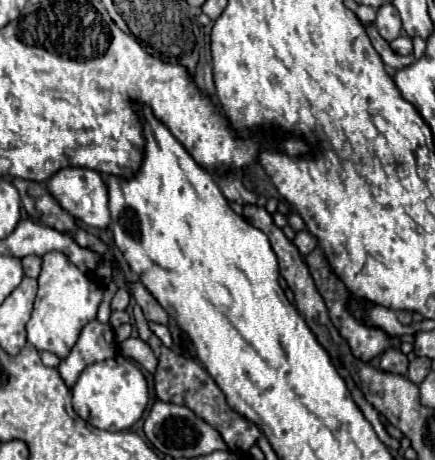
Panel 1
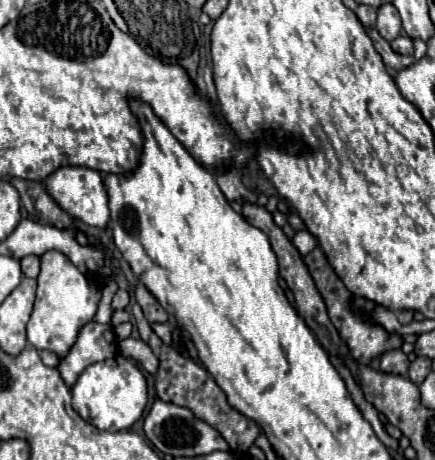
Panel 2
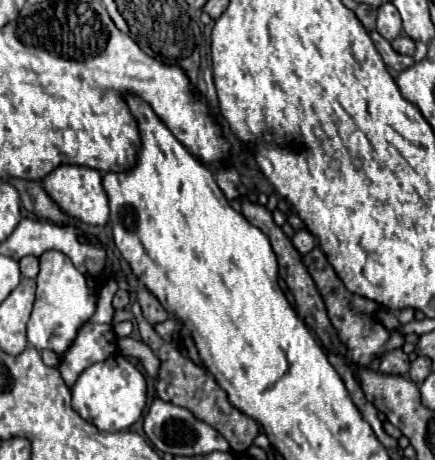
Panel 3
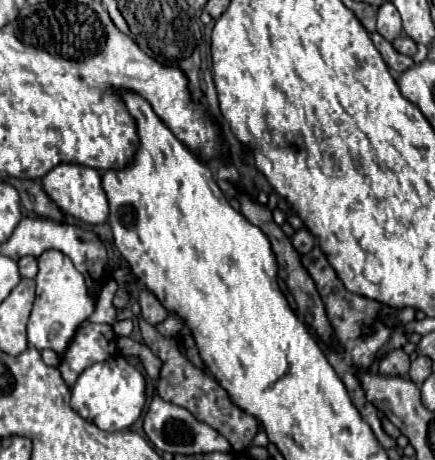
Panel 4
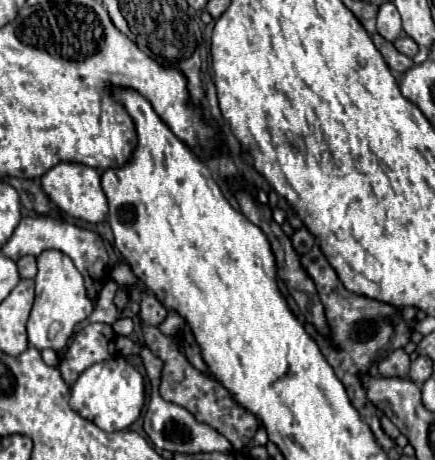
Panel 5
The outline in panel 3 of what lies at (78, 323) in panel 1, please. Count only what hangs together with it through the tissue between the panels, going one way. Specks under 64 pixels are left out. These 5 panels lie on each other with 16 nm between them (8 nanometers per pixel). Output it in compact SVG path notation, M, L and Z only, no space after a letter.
M58 250L44 252L40 256L40 274L36 278L36 302L32 316L28 320L28 342L38 350L52 350L58 356L64 356L76 340L76 332L84 326L96 312L98 306L98 290L88 288L84 274L76 270L76 266Z

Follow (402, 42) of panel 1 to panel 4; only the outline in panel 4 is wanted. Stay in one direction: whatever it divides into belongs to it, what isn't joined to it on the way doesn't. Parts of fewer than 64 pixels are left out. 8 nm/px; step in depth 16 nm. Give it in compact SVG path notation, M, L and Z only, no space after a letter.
M408 36L396 38L396 40L392 42L392 46L394 46L400 54L406 54L406 56L414 56L414 52L416 52L416 42L414 42L412 38L408 38Z

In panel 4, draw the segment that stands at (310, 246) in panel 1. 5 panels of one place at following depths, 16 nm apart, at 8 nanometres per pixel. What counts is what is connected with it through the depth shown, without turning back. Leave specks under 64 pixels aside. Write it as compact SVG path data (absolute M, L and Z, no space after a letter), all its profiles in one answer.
M302 228L292 236L292 244L300 254L308 254L314 248L314 236L306 228Z

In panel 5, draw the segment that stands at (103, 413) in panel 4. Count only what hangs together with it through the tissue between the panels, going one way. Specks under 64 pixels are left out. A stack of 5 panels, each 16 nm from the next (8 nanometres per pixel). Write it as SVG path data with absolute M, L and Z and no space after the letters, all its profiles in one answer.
M114 356L114 358L108 358L104 362L98 362L86 368L78 376L72 388L70 408L78 412L82 418L94 422L100 430L116 432L116 430L126 430L130 424L138 420L144 400L146 398L144 398L142 374L132 364L128 364L122 356Z

